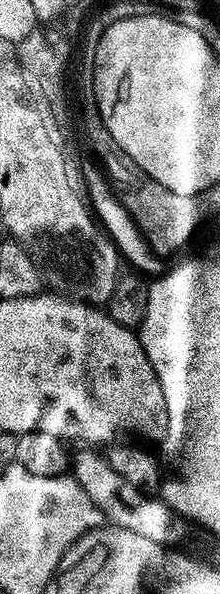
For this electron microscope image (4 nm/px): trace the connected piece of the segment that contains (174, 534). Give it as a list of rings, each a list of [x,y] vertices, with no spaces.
[[[81,448],[72,455],[71,474],[77,482],[91,496],[91,504],[99,508],[102,519],[106,523],[127,528],[127,532],[136,532],[138,536],[147,536],[147,540],[155,540],[155,544],[163,544],[170,548],[180,547],[181,538],[185,538],[191,529],[190,523],[176,514],[168,505],[158,497],[145,498],[146,491],[135,484],[127,484],[111,464],[107,464],[104,453],[98,452],[93,448]]]

